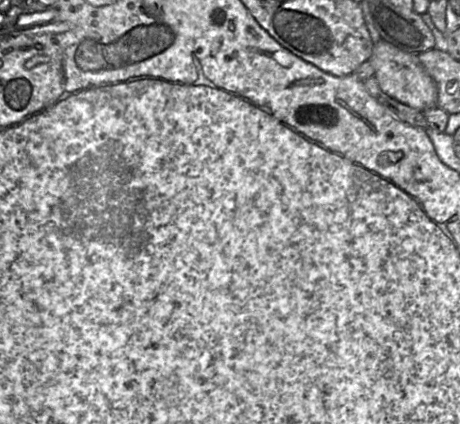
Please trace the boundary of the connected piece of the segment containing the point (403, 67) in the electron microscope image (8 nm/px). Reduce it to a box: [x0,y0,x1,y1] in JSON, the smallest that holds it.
[369,40,437,112]

